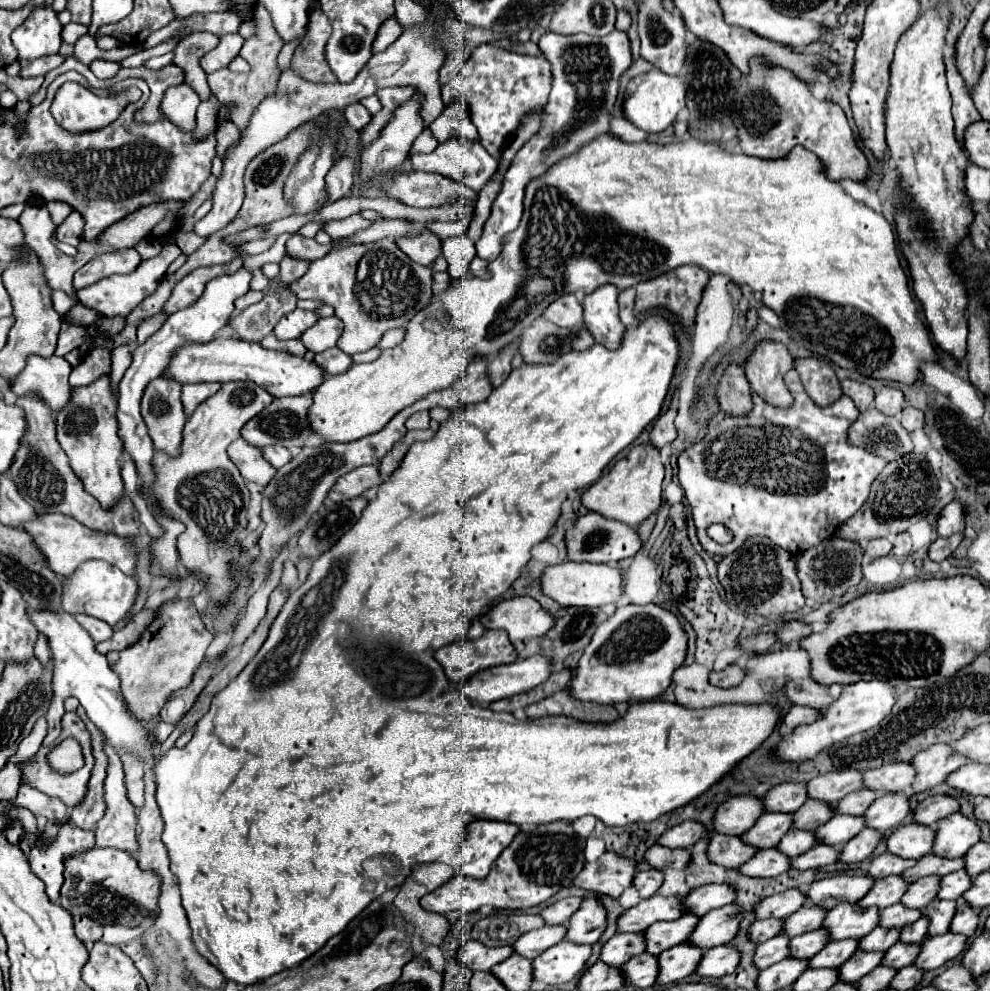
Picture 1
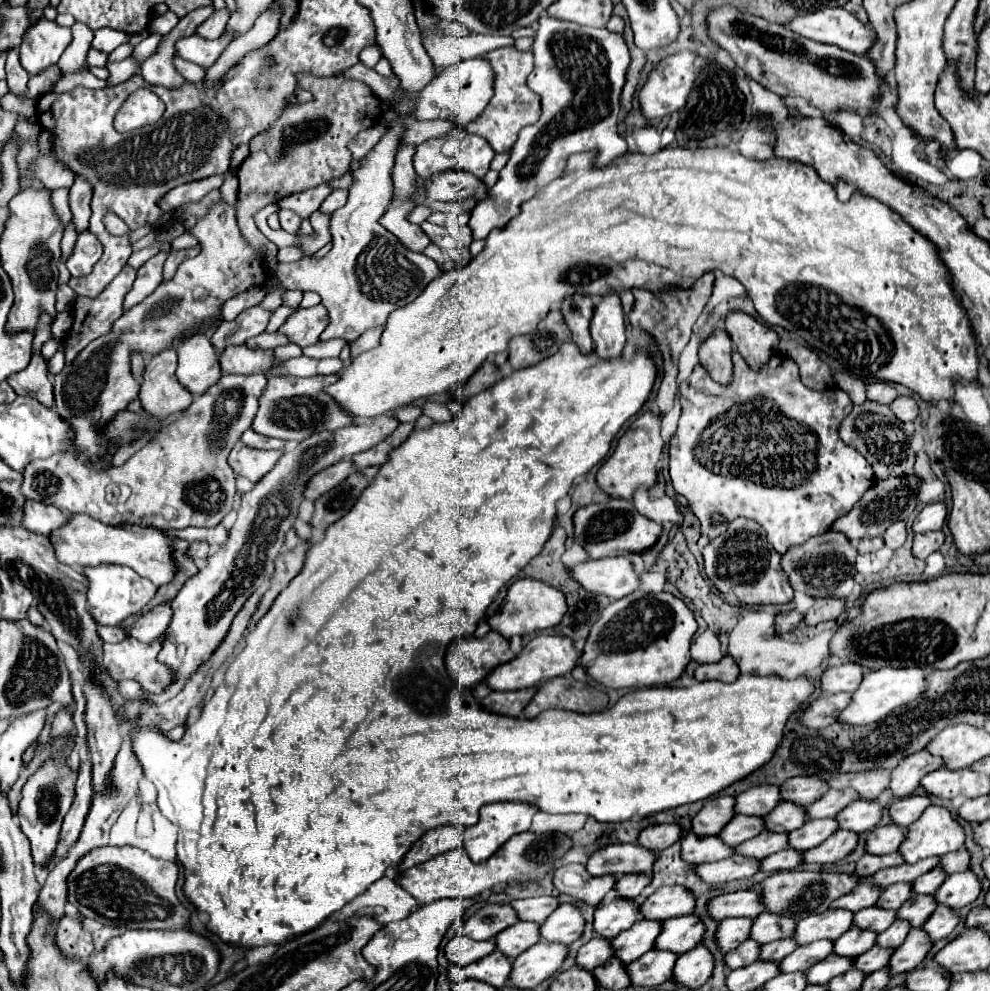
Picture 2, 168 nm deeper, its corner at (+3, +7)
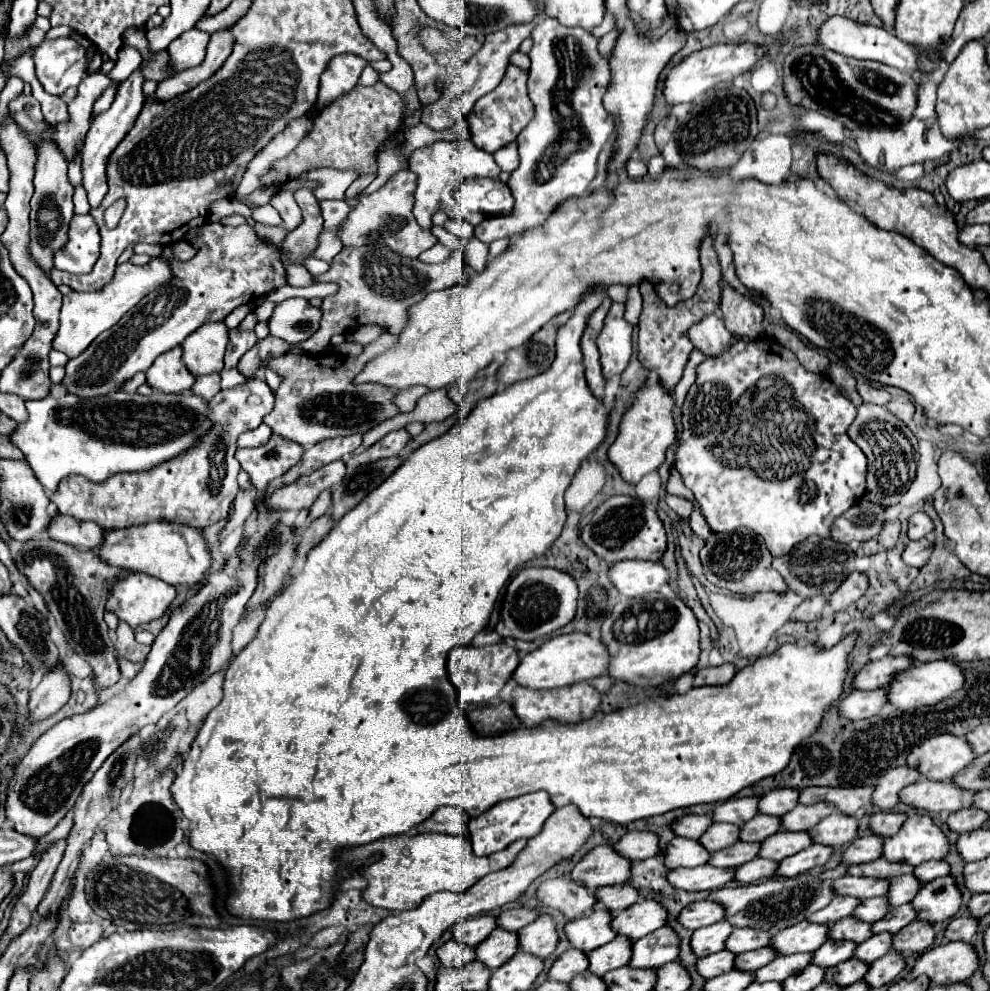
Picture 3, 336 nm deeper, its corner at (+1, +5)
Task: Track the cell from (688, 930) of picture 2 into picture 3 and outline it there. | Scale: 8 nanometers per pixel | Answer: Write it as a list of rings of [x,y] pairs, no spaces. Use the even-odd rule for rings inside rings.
[[[660,927],[632,945],[628,967],[632,969],[658,969],[676,961],[680,953],[680,939],[670,927]]]

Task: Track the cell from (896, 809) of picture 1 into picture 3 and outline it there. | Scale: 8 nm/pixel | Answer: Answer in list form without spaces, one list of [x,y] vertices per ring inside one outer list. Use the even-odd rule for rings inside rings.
[[[834,811],[806,833],[812,837],[812,843],[826,847],[842,847],[856,839],[856,831],[858,831],[856,817],[844,817],[844,813]]]

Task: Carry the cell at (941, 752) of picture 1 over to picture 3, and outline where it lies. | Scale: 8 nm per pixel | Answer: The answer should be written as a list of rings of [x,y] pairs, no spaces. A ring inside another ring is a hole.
[[[906,765],[890,769],[878,779],[874,787],[874,793],[872,793],[874,807],[882,811],[890,811],[898,803],[900,789],[904,789],[910,783],[916,783],[918,779],[920,779],[920,773],[916,773],[916,769],[908,769]]]

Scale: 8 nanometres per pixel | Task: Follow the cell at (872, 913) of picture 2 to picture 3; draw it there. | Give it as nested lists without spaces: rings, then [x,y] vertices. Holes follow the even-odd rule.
[[[846,917],[844,921],[836,921],[828,927],[828,939],[832,939],[832,941],[862,943],[870,935],[872,935],[870,925],[864,925],[862,921],[852,921],[852,917]]]

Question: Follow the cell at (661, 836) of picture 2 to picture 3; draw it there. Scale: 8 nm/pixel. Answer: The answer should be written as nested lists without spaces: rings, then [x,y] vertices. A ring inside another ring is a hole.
[[[630,831],[622,835],[612,849],[626,857],[628,861],[636,863],[642,859],[648,859],[652,855],[658,855],[658,837],[650,831]]]

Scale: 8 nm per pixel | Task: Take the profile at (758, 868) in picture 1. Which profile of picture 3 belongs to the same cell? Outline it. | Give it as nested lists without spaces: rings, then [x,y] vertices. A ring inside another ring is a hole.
[[[700,865],[692,869],[670,869],[666,879],[672,887],[684,891],[714,891],[732,883],[732,869],[716,869],[712,865]]]

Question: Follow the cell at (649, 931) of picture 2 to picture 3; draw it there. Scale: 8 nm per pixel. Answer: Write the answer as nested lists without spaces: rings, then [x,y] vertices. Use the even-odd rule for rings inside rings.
[[[610,941],[598,949],[586,953],[588,957],[588,971],[594,975],[604,975],[612,969],[624,967],[628,963],[628,953],[632,953],[632,945],[624,945],[624,941]]]

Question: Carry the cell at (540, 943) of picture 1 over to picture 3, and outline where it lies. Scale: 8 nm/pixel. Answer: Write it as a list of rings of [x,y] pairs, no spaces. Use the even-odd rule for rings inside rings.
[[[498,927],[480,945],[476,945],[476,961],[484,963],[488,969],[498,969],[516,951],[516,933]]]

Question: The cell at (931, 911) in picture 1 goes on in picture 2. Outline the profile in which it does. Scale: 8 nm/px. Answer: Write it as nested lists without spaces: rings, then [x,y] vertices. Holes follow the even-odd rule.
[[[912,895],[912,899],[898,909],[898,917],[910,921],[912,927],[922,927],[936,907],[938,901],[934,899],[934,895]]]

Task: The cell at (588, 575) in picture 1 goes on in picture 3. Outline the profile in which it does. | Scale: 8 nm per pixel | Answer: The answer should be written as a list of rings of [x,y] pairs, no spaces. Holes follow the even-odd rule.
[[[620,561],[610,569],[610,577],[624,597],[660,591],[660,587],[670,581],[668,569],[654,561]]]

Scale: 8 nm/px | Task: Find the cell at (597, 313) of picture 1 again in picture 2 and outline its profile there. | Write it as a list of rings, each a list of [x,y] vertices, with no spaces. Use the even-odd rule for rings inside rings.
[[[608,291],[600,303],[594,307],[590,321],[590,335],[594,339],[594,349],[600,357],[618,357],[626,345],[626,325],[618,293]]]

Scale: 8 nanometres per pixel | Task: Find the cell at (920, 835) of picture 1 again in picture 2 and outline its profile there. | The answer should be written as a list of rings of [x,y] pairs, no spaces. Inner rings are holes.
[[[894,823],[884,825],[884,827],[880,825],[880,827],[872,829],[872,833],[868,835],[868,841],[866,841],[866,851],[874,853],[874,855],[884,855],[884,853],[898,851],[898,847],[902,845],[902,839],[906,839],[904,831],[906,829],[896,827]]]

